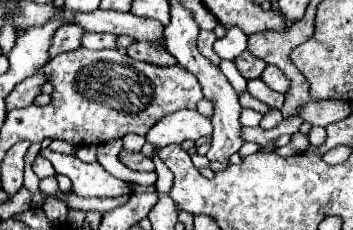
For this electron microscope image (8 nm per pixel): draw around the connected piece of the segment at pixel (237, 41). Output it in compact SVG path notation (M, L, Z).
M232 27L224 39L218 39L214 43L214 51L220 55L220 59L228 61L234 61L244 49L246 49L246 35L238 27Z

